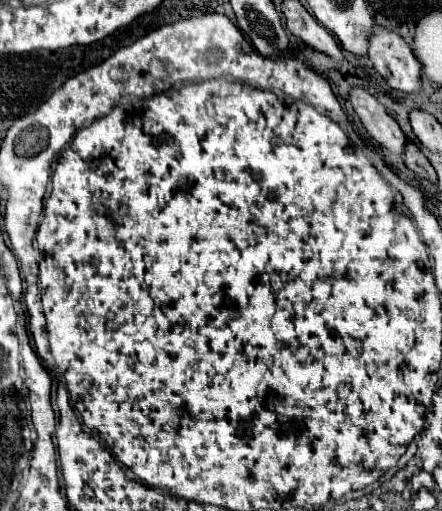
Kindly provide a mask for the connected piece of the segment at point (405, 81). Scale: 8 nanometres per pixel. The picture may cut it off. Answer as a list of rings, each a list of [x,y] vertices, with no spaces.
[[[375,26],[369,34],[369,60],[393,90],[413,94],[421,86],[421,64],[393,30]]]

